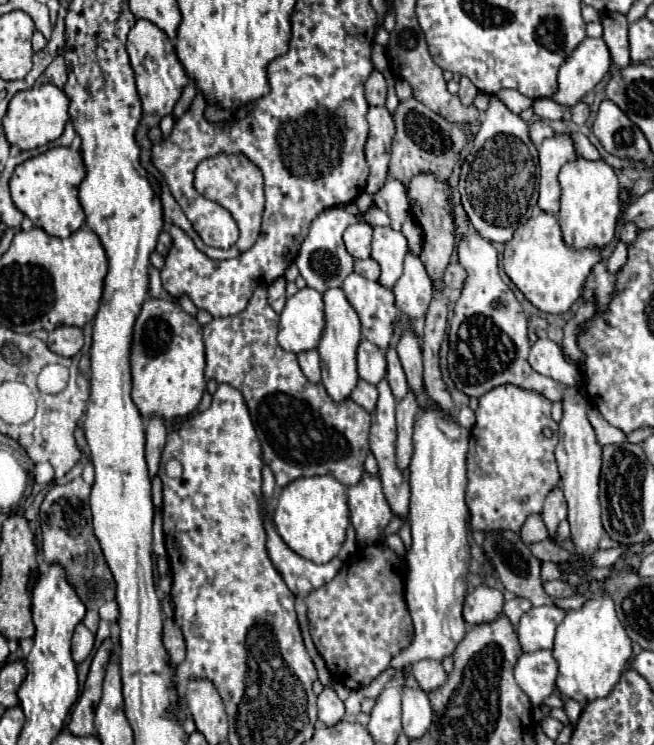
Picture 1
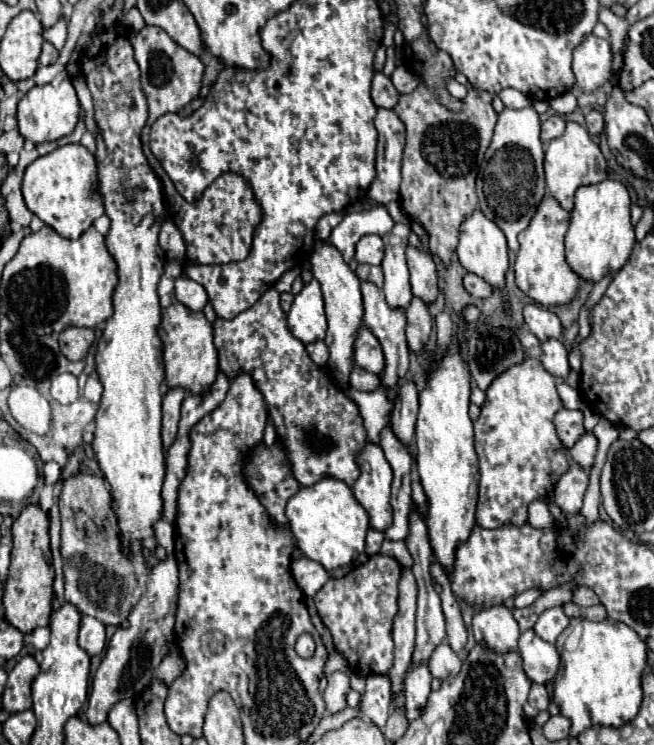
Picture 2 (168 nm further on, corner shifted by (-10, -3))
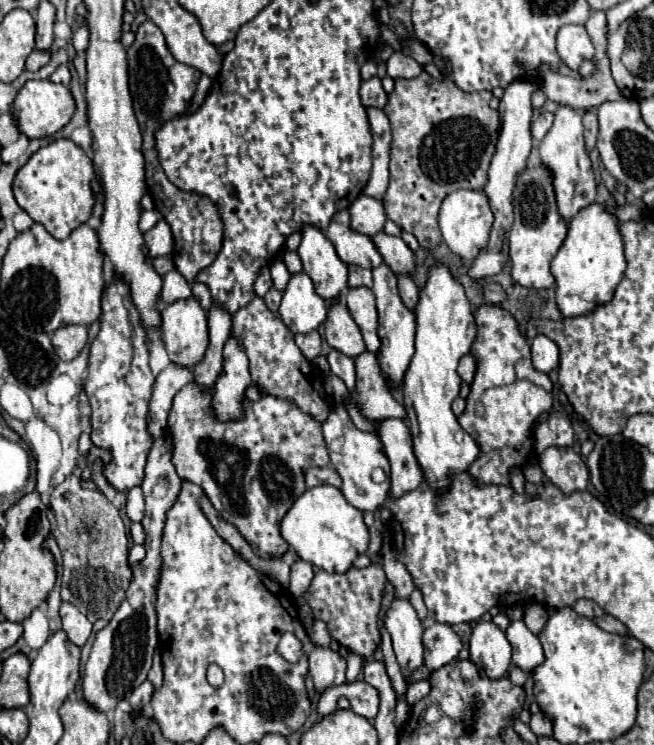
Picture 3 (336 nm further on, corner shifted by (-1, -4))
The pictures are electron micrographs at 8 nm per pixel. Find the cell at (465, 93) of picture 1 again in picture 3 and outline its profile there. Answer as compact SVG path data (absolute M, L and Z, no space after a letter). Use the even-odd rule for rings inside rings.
M423 70L421 76L413 80L395 80L395 88L389 94L389 102L383 108L391 122L393 132L391 164L389 164L391 182L387 194L383 196L383 206L387 218L393 220L401 230L411 232L419 240L419 244L427 250L437 248L443 240L437 224L443 200L457 190L481 190L487 180L487 168L497 146L497 128L499 128L499 114L497 110L489 108L491 96L493 94L487 90L467 94L461 88L457 88L451 78L439 82Z

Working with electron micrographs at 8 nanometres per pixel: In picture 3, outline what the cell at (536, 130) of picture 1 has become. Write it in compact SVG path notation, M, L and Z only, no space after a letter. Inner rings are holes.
M543 112L543 114L531 124L531 134L533 134L533 138L539 142L539 140L549 132L551 126L553 126L553 114Z

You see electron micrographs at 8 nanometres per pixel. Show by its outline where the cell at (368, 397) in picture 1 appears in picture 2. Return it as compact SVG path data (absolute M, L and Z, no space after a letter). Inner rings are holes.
M352 365L350 385L352 385L354 389L358 389L358 391L374 391L374 389L380 385L378 379L380 379L378 375L374 375L374 373L358 367L358 365Z

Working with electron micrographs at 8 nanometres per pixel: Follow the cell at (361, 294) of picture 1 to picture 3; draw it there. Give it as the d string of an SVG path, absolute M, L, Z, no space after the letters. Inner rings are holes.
M349 288L345 294L345 304L353 320L357 322L365 346L369 352L377 354L381 348L381 338L377 334L379 328L379 318L377 318L377 308L375 308L375 296L369 288Z

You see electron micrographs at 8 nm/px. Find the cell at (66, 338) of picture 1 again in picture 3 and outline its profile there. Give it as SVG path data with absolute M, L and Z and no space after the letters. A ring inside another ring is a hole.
M61 326L55 330L53 348L61 360L73 360L79 356L87 342L87 328L85 326Z

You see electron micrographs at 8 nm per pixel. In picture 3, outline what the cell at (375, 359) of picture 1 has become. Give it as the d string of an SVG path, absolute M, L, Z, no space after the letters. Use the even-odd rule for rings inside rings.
M335 300L329 306L329 314L325 320L325 338L331 348L343 352L353 360L367 350L361 330L357 328L355 320L341 300Z

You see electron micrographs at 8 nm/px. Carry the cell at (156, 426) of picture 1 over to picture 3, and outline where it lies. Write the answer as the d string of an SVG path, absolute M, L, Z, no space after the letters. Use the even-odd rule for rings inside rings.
M169 364L157 378L153 386L153 396L149 404L149 434L159 438L167 430L167 416L173 404L175 394L193 380L189 368L177 368Z

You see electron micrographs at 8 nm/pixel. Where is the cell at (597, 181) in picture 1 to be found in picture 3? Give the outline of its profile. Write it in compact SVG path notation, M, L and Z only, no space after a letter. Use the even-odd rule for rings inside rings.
M593 202L581 208L569 220L569 232L551 262L551 272L555 276L555 292L557 306L561 314L581 316L595 308L597 304L609 302L613 290L623 278L625 272L625 254L623 254L623 238L619 234L619 220L615 214L607 210L605 204Z

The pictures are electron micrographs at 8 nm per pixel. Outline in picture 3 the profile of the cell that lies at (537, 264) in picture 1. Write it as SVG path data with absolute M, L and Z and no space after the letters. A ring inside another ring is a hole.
M539 166L535 170L525 170L519 180L517 188L513 192L515 202L515 222L511 226L509 234L509 258L511 258L511 278L525 286L535 290L547 290L555 284L555 278L551 274L551 260L561 248L565 234L567 234L567 222L557 212L555 194L549 170Z

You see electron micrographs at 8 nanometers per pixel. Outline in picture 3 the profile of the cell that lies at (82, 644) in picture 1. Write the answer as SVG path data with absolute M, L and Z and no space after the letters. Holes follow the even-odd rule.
M69 602L61 604L61 620L63 620L63 630L67 632L69 640L77 644L79 648L85 646L85 642L91 636L91 622Z

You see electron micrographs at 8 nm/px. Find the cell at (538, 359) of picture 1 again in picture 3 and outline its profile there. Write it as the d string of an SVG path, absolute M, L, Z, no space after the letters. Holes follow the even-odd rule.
M535 336L535 340L531 342L531 354L533 354L533 366L539 372L549 374L559 366L559 348L547 336Z

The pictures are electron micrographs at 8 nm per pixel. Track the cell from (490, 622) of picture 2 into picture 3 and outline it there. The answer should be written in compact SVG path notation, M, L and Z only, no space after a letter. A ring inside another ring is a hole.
M479 620L471 626L469 654L489 678L505 676L511 664L511 644L505 632L491 620Z

